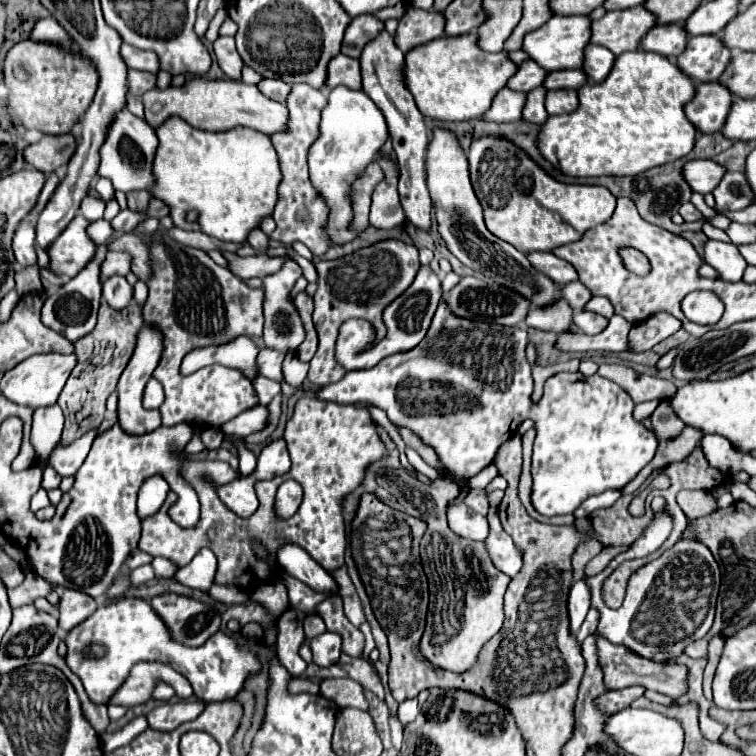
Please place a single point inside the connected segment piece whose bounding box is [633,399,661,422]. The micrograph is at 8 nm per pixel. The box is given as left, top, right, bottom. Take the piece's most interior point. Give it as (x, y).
(642, 410)

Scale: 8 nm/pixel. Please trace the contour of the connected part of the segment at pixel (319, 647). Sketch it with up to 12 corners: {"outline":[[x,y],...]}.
{"outline":[[325,631],[309,640],[313,662],[327,668],[339,660],[342,639]]}

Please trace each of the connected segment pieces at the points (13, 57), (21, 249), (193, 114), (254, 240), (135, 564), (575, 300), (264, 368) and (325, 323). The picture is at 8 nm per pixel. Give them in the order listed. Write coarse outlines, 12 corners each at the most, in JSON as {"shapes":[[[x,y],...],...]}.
{"shapes":[[[23,40],[3,60],[17,124],[73,130],[97,88],[89,58]],[[21,220],[13,254],[21,266],[35,264],[35,226]],[[193,78],[143,94],[145,122],[179,116],[203,130],[285,128],[257,86]],[[261,228],[249,232],[247,242],[259,252],[267,248],[267,236]],[[133,550],[125,560],[125,568],[135,570],[153,558],[143,550]],[[585,284],[563,286],[563,298],[573,312],[585,310],[593,298]],[[261,348],[257,356],[261,376],[283,380],[285,354]],[[383,240],[319,260],[313,324],[319,346],[307,380],[343,378],[339,326],[365,318],[381,310],[411,286],[419,250]]]}

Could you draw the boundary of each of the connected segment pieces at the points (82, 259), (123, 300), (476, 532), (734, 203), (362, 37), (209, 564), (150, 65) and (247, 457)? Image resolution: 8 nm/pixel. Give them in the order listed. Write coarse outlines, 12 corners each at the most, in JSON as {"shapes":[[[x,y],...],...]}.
{"shapes":[[[77,214],[47,248],[51,272],[73,278],[91,262],[89,222]],[[123,276],[103,284],[103,298],[111,308],[123,310],[133,288]],[[465,504],[449,508],[449,528],[467,540],[485,540],[487,518]],[[727,172],[715,196],[717,212],[743,210],[753,190],[743,172]],[[361,14],[345,30],[341,54],[359,58],[365,40],[375,38],[383,22]],[[209,548],[177,570],[175,580],[207,592],[213,584],[217,558]],[[121,46],[121,58],[129,68],[159,72],[153,52]],[[247,448],[239,450],[239,472],[253,472],[255,454]]]}

